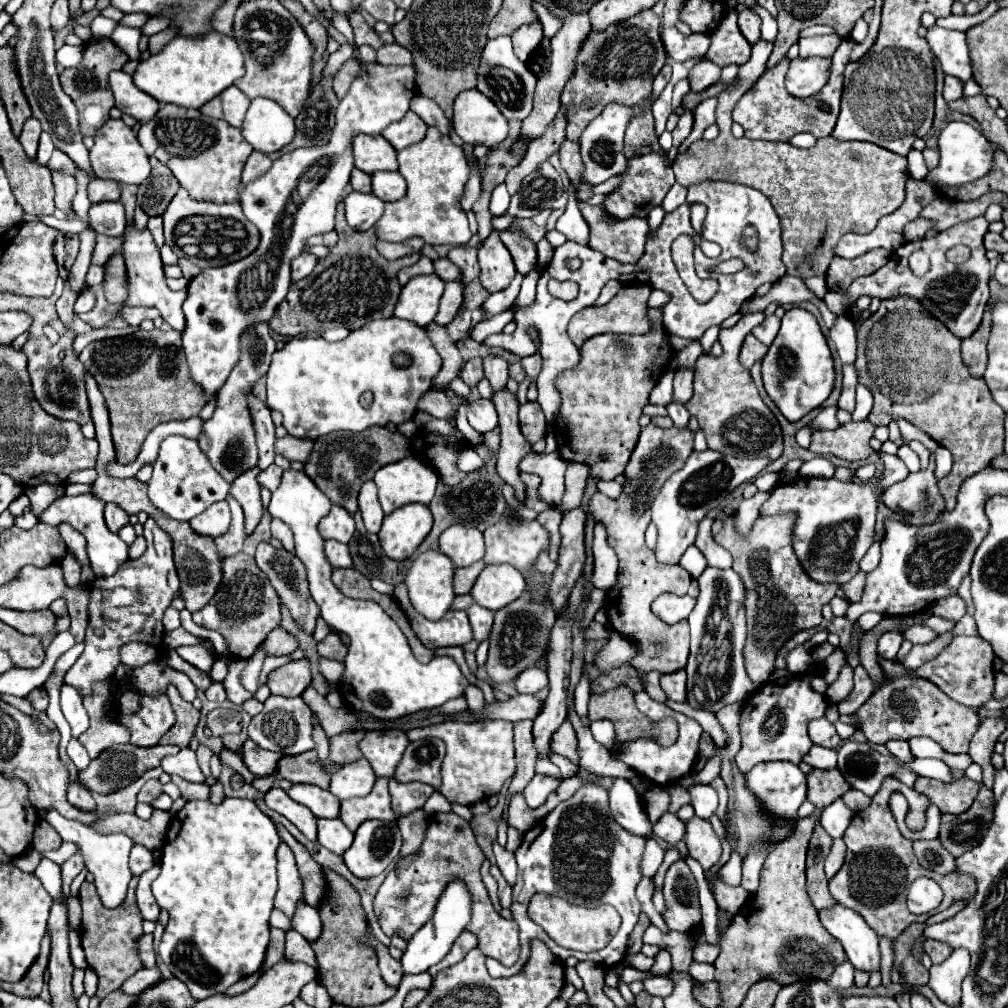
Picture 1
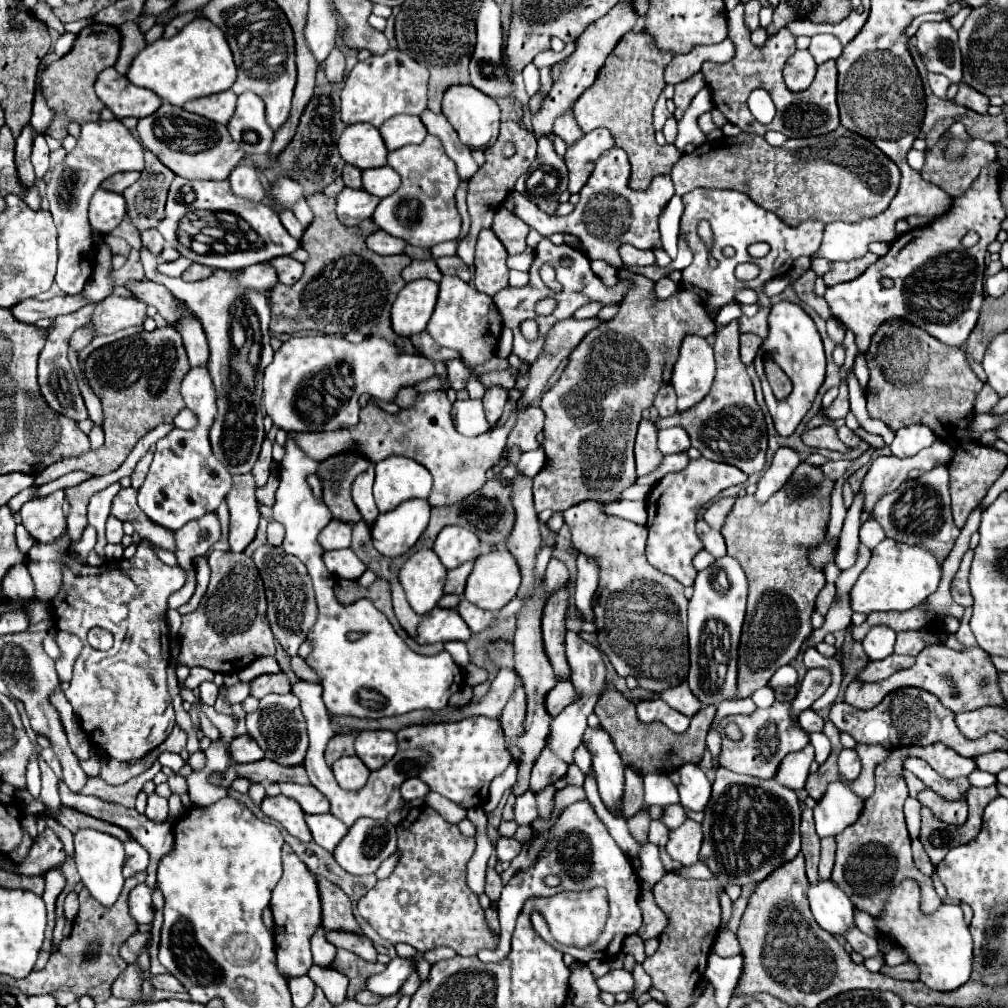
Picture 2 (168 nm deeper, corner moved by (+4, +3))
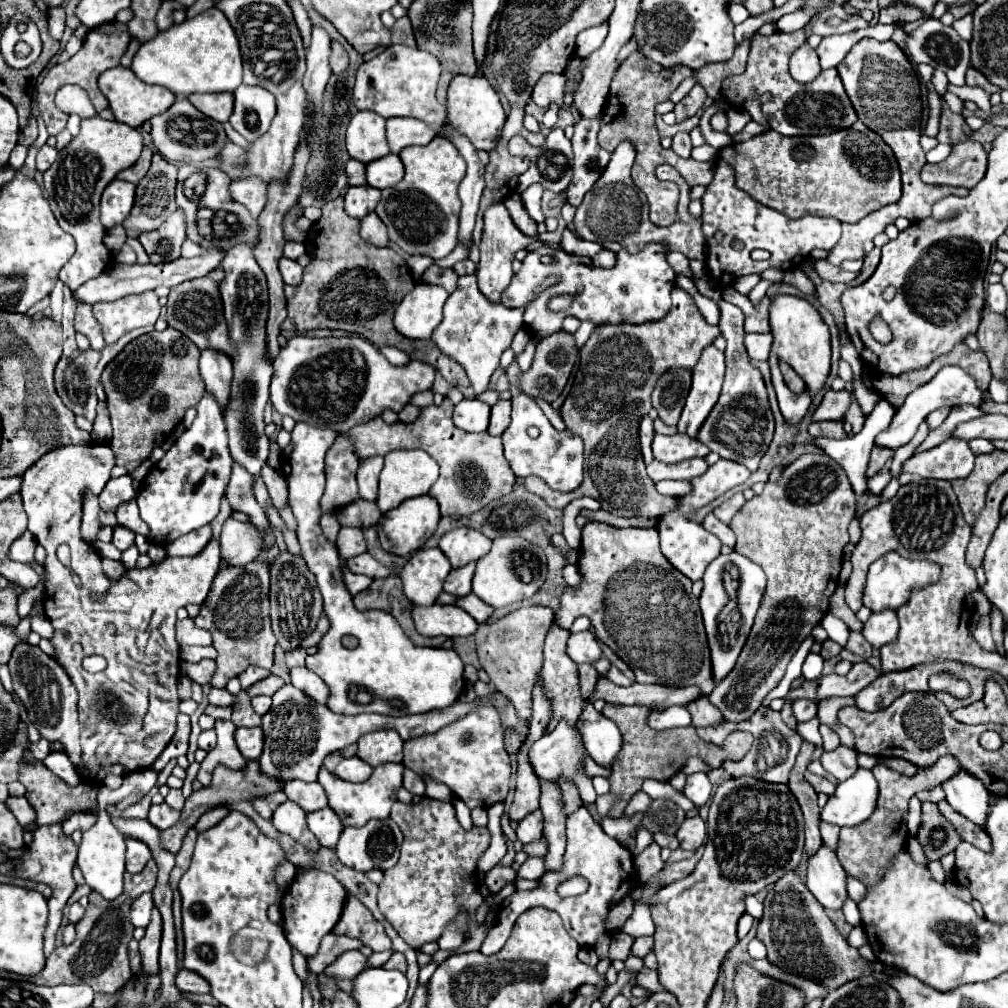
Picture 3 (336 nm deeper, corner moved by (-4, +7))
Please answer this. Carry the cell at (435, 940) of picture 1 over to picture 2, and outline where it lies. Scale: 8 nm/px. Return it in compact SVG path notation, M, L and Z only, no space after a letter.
M412 959L390 961L386 965L384 973L378 973L378 975L372 975L366 979L366 989L378 997L396 995L412 971L414 971Z

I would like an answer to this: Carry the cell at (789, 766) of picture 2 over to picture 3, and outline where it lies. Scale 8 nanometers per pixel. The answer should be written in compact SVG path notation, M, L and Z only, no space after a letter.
M812 719L812 721L806 721L806 723L798 723L798 725L796 725L796 731L798 731L798 735L800 735L804 741L812 743L814 747L822 747L822 737L820 737L818 725L820 725L818 719Z

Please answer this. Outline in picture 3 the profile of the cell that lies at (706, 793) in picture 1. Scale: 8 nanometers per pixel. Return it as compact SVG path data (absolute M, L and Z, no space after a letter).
M692 773L686 777L684 785L684 795L694 803L694 805L704 805L710 795L712 795L712 783L706 773Z

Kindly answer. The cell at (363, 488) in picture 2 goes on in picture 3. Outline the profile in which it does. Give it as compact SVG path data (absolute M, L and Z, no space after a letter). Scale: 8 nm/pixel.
M370 457L370 459L360 463L358 489L360 489L362 499L376 501L376 497L378 497L378 475L380 475L382 467L384 467L382 457Z

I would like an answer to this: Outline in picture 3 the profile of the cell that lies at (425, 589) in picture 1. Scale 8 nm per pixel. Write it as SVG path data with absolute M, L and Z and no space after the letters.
M438 547L416 551L400 573L406 597L414 601L414 605L434 605L450 569L448 557Z

